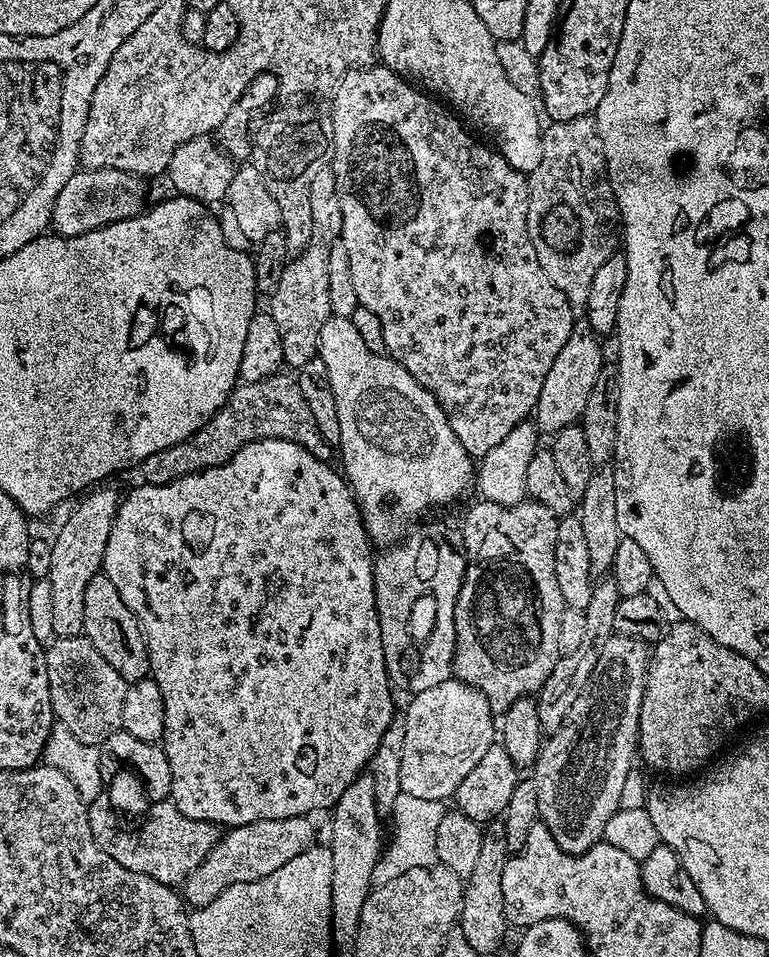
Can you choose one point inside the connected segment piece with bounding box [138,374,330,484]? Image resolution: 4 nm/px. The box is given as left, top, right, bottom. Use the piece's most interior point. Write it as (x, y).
(273, 407)

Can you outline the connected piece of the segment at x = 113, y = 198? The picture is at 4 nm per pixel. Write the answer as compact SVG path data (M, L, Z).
M84 168L76 171L62 186L52 211L51 231L58 236L77 236L116 220L125 220L145 211L145 181L133 172L123 172L113 168Z

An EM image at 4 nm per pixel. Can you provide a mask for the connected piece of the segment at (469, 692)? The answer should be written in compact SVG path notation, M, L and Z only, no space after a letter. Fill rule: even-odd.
M455 678L438 682L438 686L415 693L409 700L412 701L408 704L408 710L403 713L406 742L400 790L414 794L414 798L447 801L455 797L462 778L478 766L482 754L486 754L497 739L497 717L486 694Z

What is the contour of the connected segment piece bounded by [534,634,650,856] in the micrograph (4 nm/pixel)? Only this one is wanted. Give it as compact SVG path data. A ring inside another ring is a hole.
M614 634L606 642L606 646L602 646L602 654L598 654L598 666L592 674L587 686L582 690L582 694L578 698L578 702L574 702L574 706L570 710L570 714L562 722L562 726L556 732L551 733L543 741L543 747L534 763L534 779L538 786L538 810L540 811L539 823L545 824L550 830L550 834L554 838L554 842L558 842L558 846L563 852L569 852L572 856L580 856L586 850L590 850L590 846L601 843L606 830L606 822L610 822L610 818L614 818L614 814L619 812L622 807L620 799L624 796L624 787L628 784L628 775L632 772L632 759L635 761L638 756L638 737L640 734L640 707L642 706L642 694L646 686L646 678L648 677L648 661L650 659L650 648L645 641L634 638L633 636L621 636Z

